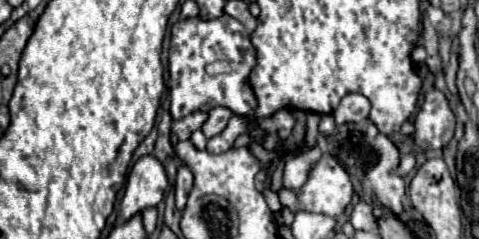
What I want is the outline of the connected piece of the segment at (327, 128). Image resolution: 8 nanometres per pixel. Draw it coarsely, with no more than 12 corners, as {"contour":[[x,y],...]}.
{"contour":[[330,114],[320,120],[320,134],[334,136],[336,122]]}

